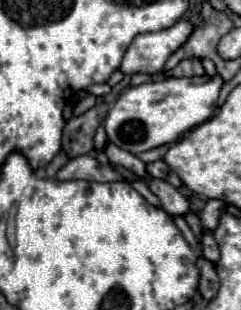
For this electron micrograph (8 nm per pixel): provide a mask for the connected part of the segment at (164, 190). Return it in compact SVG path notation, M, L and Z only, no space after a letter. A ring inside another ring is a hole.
M151 179L149 181L151 193L161 201L161 207L169 215L185 215L189 211L189 201L167 181L163 179Z

